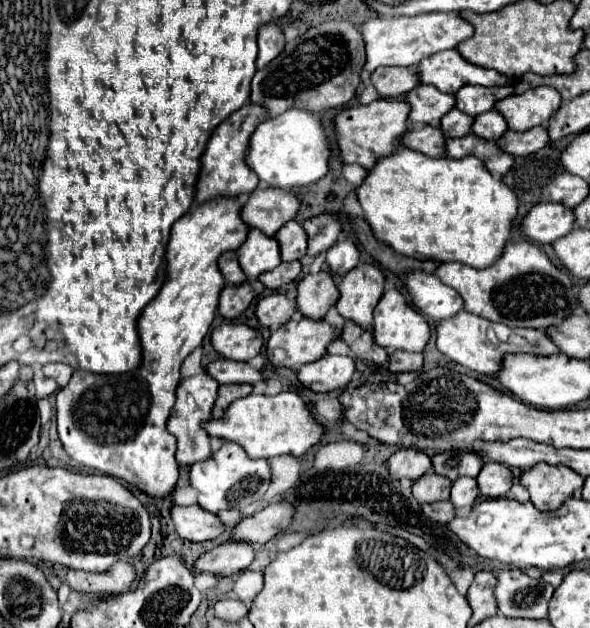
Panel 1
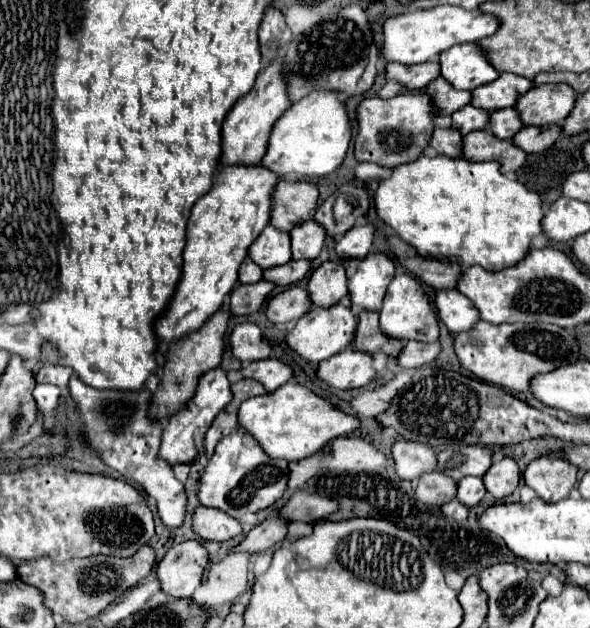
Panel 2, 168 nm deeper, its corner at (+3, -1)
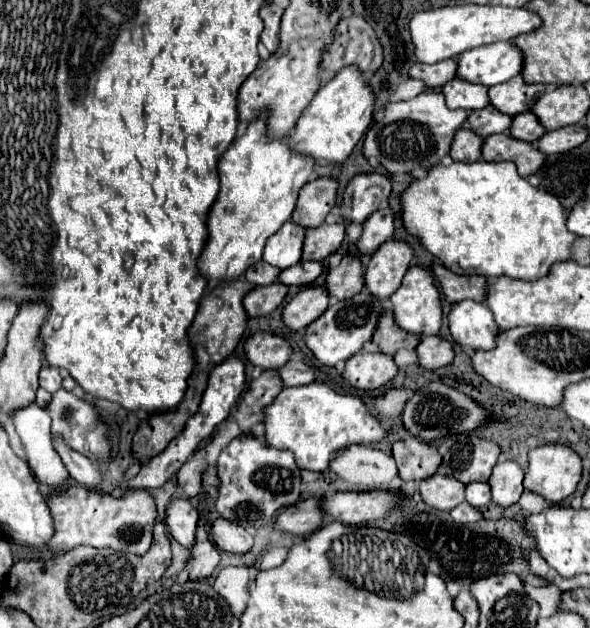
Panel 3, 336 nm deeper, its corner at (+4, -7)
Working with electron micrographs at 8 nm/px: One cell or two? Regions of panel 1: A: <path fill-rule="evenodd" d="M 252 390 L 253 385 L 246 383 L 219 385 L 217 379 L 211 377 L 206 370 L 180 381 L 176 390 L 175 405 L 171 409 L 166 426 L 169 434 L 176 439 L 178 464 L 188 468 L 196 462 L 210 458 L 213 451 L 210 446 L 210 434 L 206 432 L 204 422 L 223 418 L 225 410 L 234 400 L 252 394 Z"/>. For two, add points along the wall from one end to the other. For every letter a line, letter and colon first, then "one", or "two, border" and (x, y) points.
A: two, border (220, 385), (216, 400), (212, 406), (212, 418)

